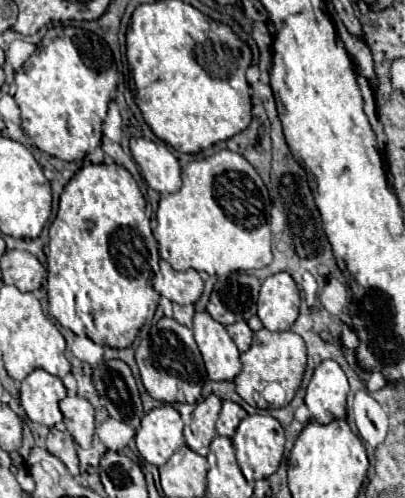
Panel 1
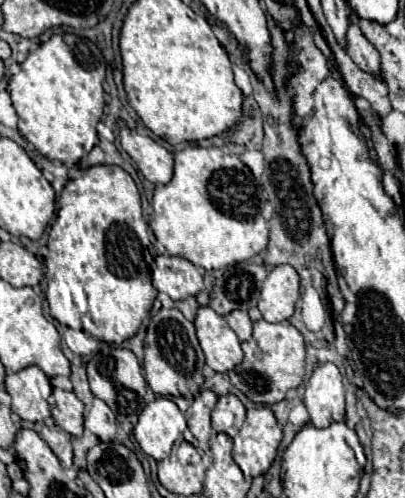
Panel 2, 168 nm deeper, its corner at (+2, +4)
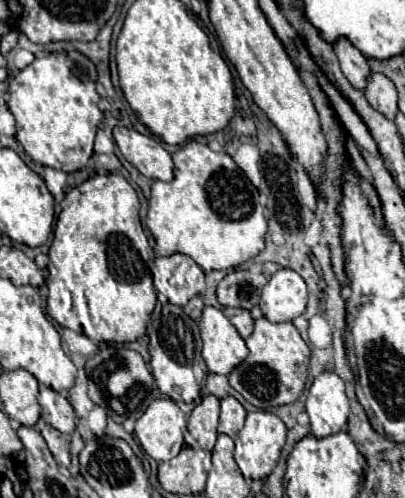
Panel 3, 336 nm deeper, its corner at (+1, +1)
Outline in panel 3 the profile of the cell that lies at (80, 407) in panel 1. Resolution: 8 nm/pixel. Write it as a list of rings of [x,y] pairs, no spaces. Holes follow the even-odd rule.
[[[40,385],[40,407],[42,407],[42,419],[46,423],[50,423],[52,427],[60,429],[60,433],[64,435],[70,435],[74,429],[76,429],[76,413],[70,405],[70,401],[56,393],[54,389],[48,389],[46,385]]]

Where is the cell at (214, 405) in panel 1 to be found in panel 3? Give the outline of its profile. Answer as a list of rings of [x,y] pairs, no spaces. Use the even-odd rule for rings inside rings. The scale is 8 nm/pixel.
[[[206,395],[202,403],[196,405],[188,417],[187,430],[184,433],[185,444],[193,449],[210,451],[218,437],[216,431],[218,413],[220,413],[220,401],[212,395]]]

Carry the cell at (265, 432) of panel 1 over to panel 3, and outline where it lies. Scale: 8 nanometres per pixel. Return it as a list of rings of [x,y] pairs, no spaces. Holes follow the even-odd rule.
[[[268,411],[248,413],[246,423],[240,429],[240,433],[236,435],[234,443],[236,443],[234,459],[236,459],[242,475],[246,479],[266,479],[272,473],[272,469],[276,467],[280,451],[286,443],[286,425],[282,423],[280,417],[276,417],[274,413],[268,413]]]

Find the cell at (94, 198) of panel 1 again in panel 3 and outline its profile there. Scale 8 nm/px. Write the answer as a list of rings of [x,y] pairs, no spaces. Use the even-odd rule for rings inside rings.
[[[116,173],[94,175],[64,197],[48,252],[50,293],[46,301],[48,315],[62,327],[106,343],[128,343],[146,333],[156,305],[150,273],[154,251],[138,219],[138,205],[132,185]]]

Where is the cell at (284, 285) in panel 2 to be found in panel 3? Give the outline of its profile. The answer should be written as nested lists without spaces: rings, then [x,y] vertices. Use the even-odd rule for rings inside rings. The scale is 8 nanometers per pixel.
[[[278,269],[264,285],[260,309],[272,323],[292,321],[306,309],[308,293],[304,279],[292,269]]]

